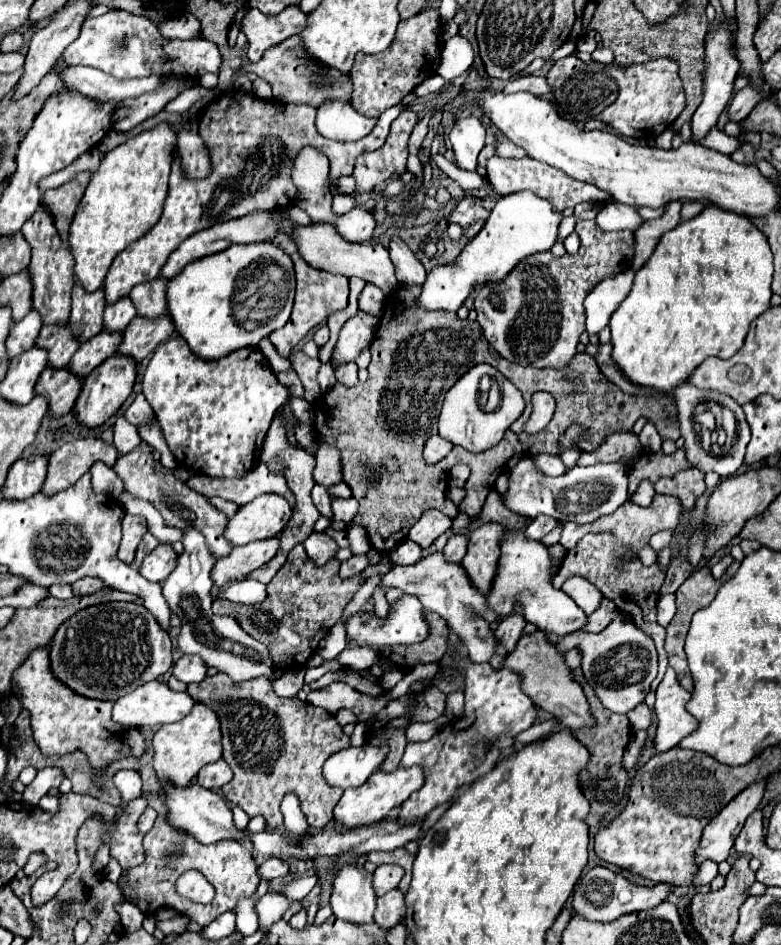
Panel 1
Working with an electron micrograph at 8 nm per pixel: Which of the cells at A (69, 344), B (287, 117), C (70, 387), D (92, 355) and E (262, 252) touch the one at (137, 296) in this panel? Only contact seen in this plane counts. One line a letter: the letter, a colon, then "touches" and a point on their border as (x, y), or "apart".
A: apart
B: touches (140, 283)
C: apart
D: apart
E: touches (165, 296)

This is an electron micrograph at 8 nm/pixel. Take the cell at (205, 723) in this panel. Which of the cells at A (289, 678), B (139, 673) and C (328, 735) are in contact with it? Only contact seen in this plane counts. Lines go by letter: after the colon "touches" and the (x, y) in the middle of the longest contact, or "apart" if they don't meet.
A: apart
B: apart
C: touches (219, 724)

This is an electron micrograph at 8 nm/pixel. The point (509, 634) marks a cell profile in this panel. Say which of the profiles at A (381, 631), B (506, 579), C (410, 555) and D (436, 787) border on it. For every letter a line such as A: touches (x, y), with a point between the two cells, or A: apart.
A: apart
B: touches (521, 615)
C: apart
D: touches (493, 668)

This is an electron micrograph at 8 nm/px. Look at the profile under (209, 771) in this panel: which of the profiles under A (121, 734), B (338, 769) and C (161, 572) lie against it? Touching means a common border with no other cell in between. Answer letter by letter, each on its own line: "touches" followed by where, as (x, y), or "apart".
A: apart
B: apart
C: apart

